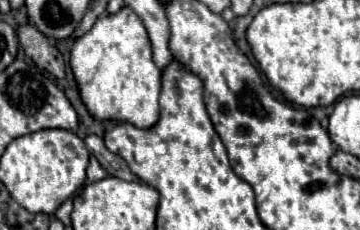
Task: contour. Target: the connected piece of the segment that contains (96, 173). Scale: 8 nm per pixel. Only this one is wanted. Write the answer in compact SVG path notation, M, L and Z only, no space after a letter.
M91 157L89 159L89 167L87 167L87 181L93 183L93 181L99 181L103 177L107 177L107 171L99 165L99 161L95 157Z

